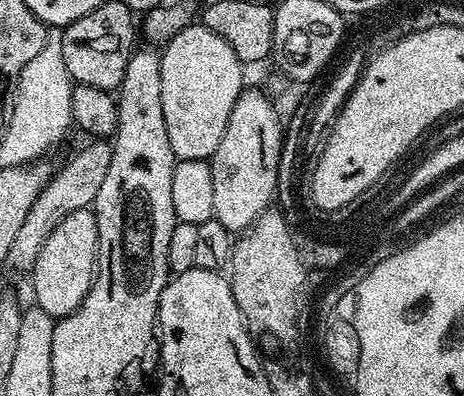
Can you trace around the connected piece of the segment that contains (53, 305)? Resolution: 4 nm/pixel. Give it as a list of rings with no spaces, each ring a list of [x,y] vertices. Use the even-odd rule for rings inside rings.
[[[94,210],[69,213],[69,217],[65,217],[65,221],[61,221],[61,225],[57,225],[57,229],[53,229],[53,233],[49,233],[49,241],[45,241],[45,245],[41,245],[41,253],[37,253],[37,261],[29,272],[31,287],[35,290],[34,306],[45,309],[45,313],[49,313],[56,321],[73,314],[89,293],[91,282],[95,279],[98,258],[99,238],[97,237]]]

